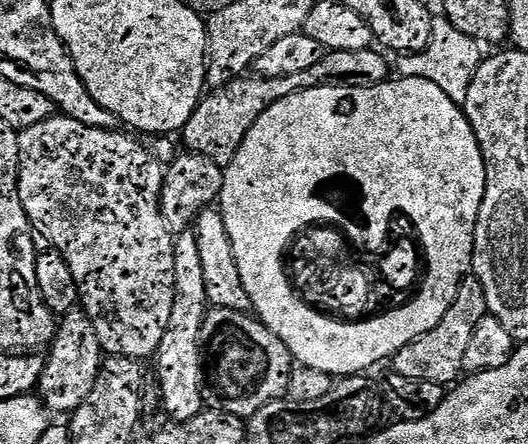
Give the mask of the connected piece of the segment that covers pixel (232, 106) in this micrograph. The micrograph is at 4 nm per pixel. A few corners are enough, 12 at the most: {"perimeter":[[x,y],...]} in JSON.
{"perimeter":[[239,77],[210,91],[182,128],[191,152],[230,164],[265,111],[326,79]]}

